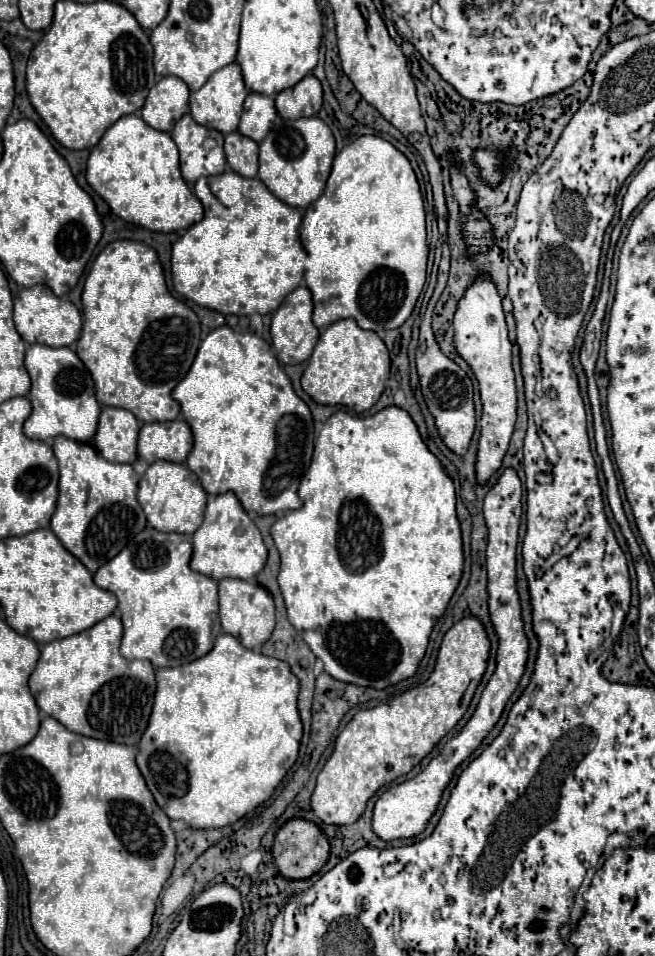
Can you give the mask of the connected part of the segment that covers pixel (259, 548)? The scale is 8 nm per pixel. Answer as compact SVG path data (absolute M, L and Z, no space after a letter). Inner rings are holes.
M232 491L208 499L204 523L192 535L192 545L194 545L194 555L190 567L214 581L220 581L224 577L250 579L262 571L268 559L268 549L262 541L258 527L242 509L238 497Z

